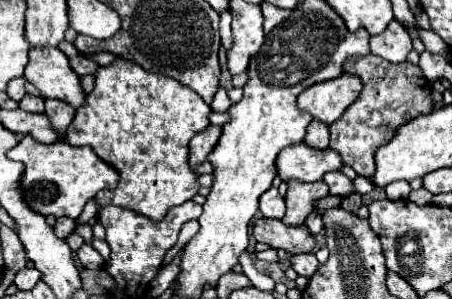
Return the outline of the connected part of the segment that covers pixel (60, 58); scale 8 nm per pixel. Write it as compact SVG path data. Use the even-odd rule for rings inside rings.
M32 48L28 54L28 66L26 66L24 78L32 82L44 98L56 98L56 100L68 102L72 108L84 106L86 92L82 90L80 76L76 76L76 72L70 66L68 56L58 48Z

